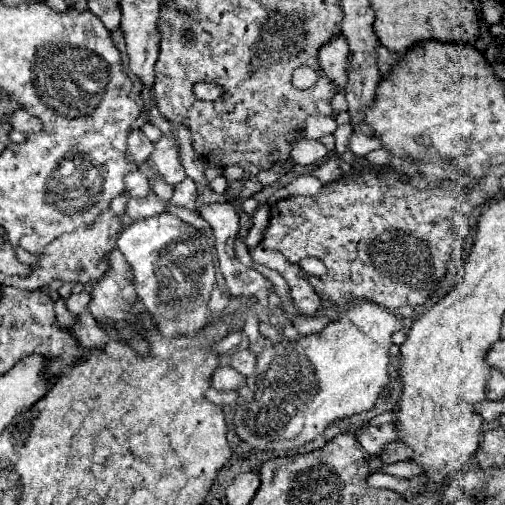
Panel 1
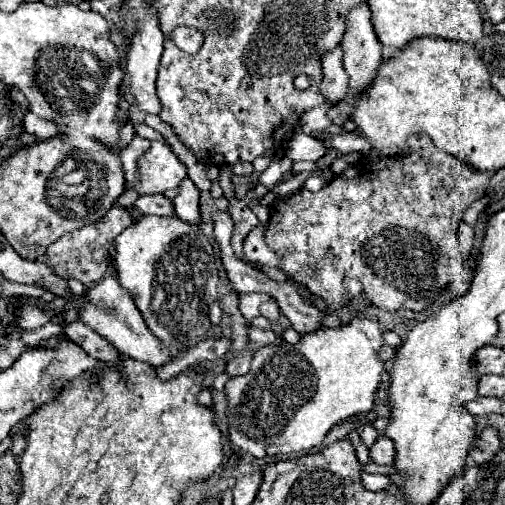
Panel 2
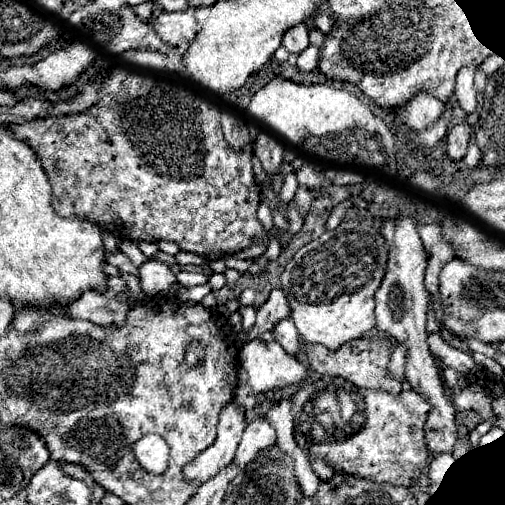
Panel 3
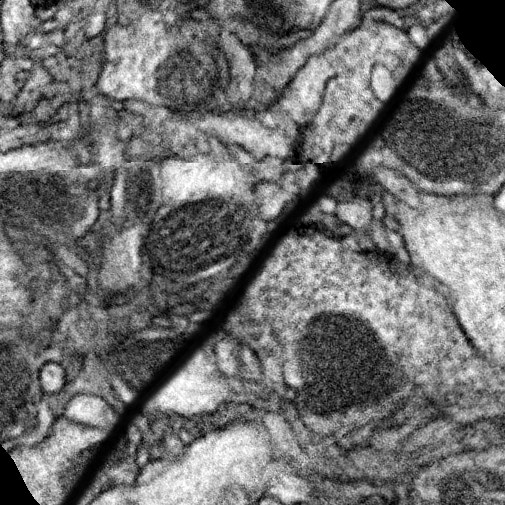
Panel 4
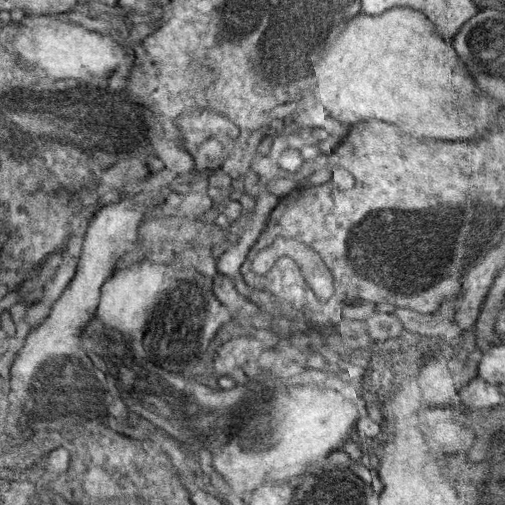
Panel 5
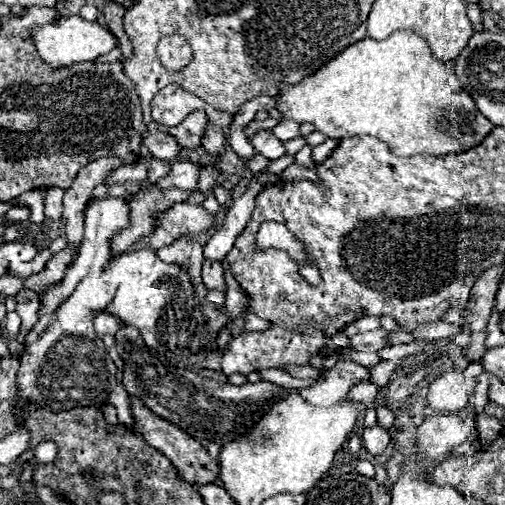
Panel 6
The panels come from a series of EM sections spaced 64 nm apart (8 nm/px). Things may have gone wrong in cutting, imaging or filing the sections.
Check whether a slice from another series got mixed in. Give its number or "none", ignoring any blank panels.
none

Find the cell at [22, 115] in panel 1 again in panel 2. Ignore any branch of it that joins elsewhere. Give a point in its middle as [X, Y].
[45, 130]

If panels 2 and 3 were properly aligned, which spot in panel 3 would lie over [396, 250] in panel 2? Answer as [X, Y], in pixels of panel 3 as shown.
[166, 143]

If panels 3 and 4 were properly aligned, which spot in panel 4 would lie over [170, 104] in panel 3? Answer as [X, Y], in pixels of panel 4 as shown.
[338, 381]

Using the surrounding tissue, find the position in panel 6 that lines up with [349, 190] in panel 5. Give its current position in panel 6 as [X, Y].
[334, 200]

